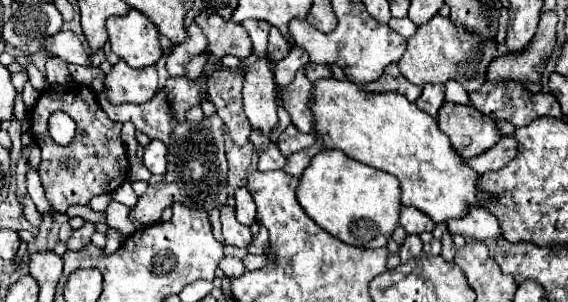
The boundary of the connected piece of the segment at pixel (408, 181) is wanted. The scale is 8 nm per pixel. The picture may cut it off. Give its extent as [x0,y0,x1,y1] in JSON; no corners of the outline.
[312,78,494,224]

